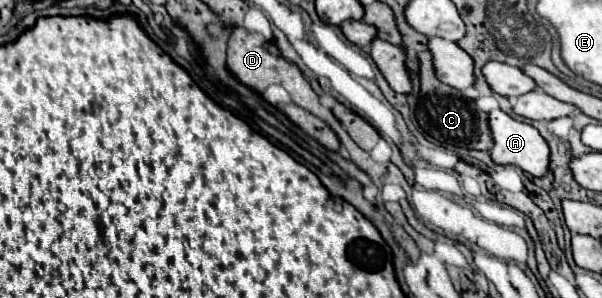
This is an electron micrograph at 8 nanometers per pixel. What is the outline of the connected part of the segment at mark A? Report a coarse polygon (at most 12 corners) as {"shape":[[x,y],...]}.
{"shape":[[490,112],[496,164],[546,176],[550,148],[540,132]]}

